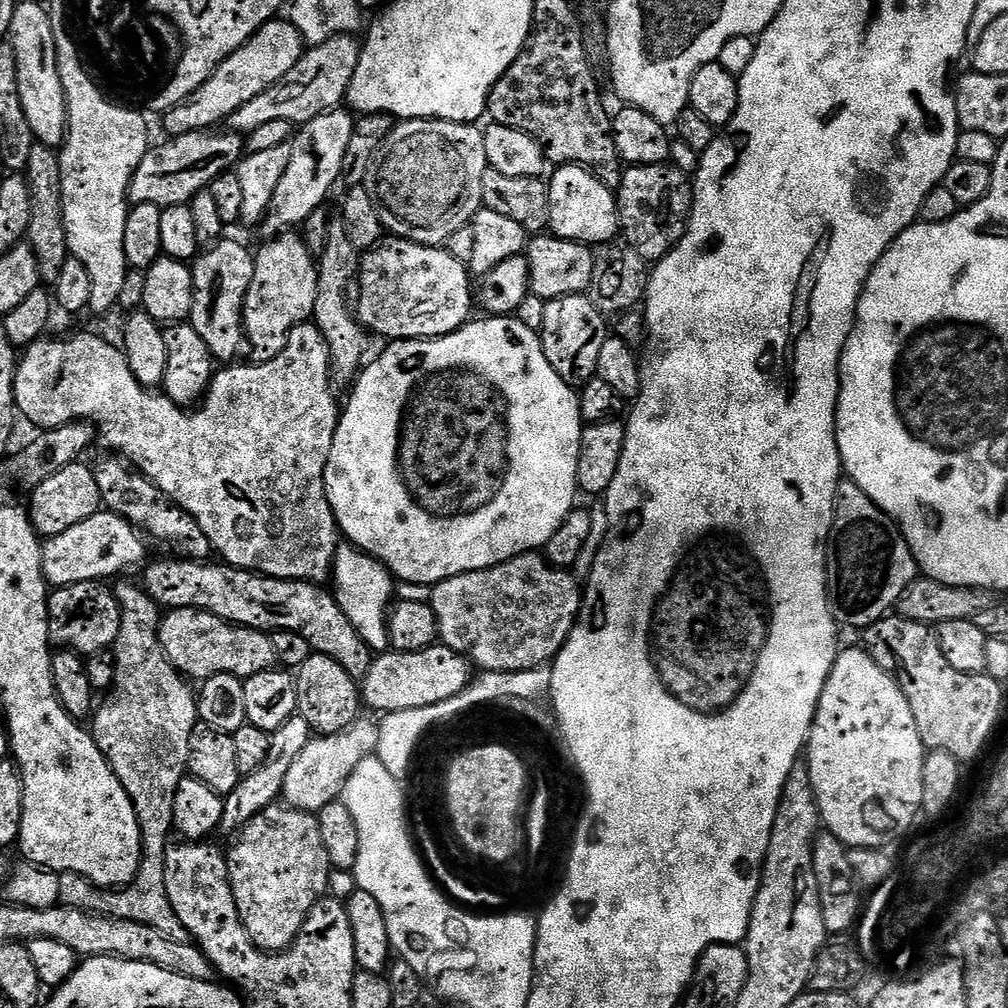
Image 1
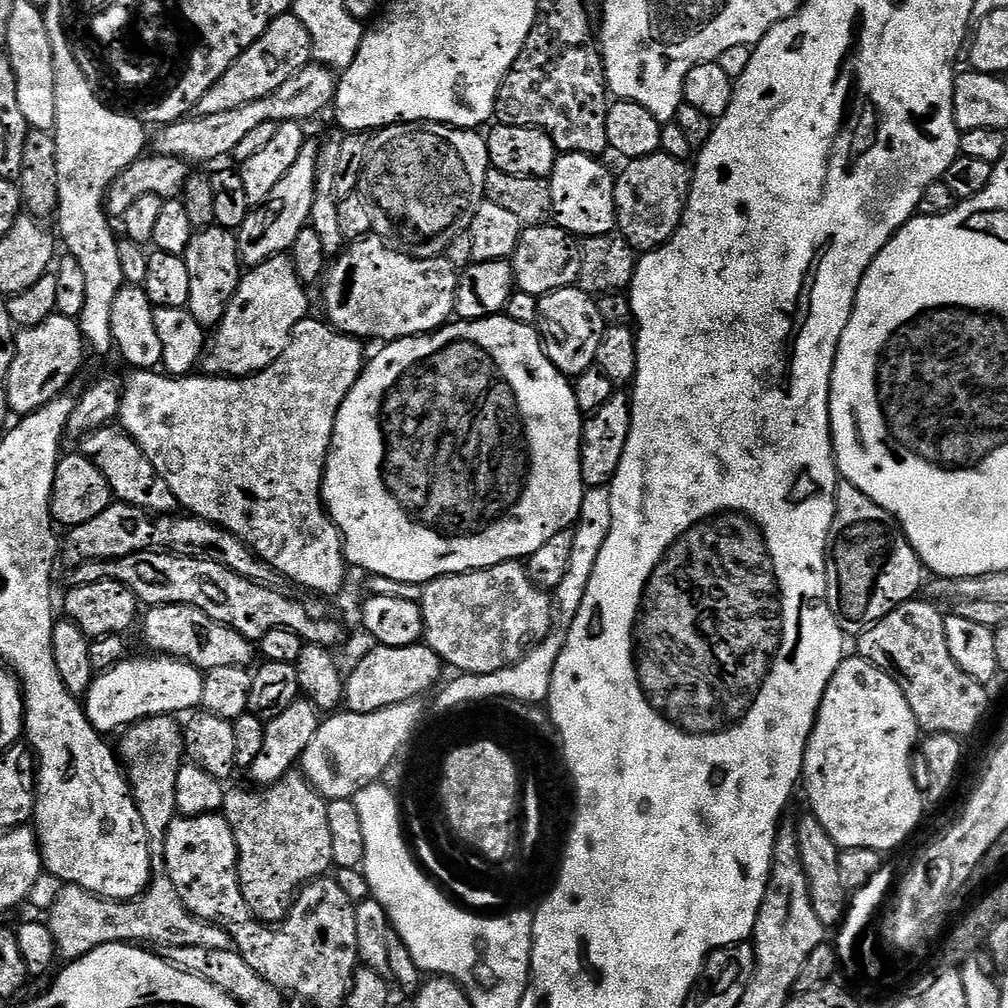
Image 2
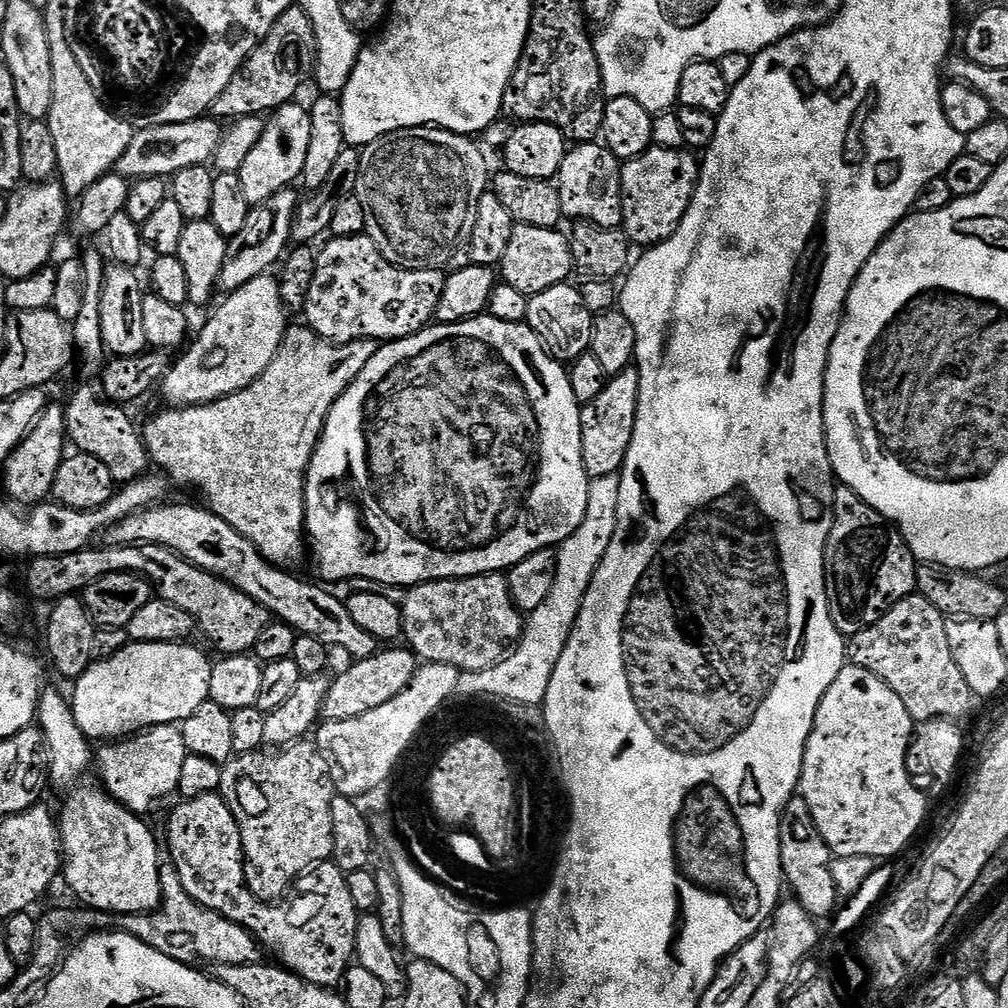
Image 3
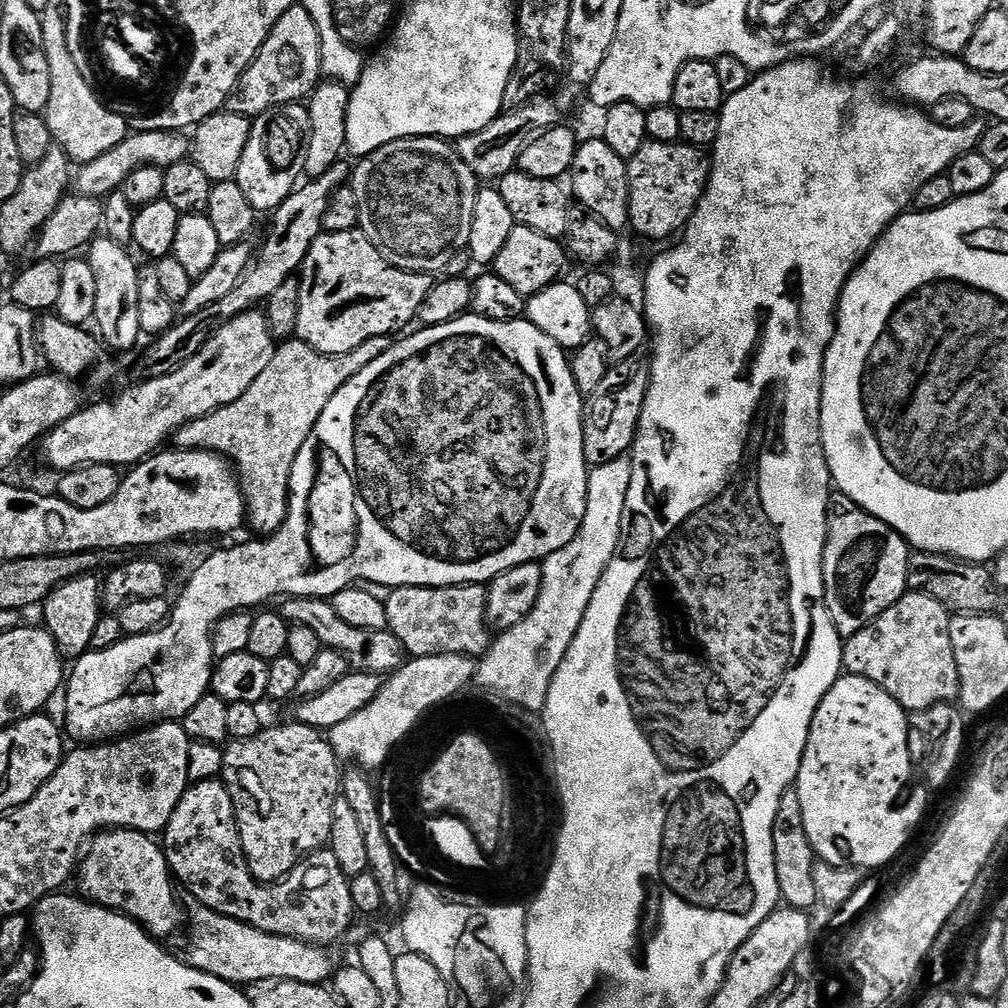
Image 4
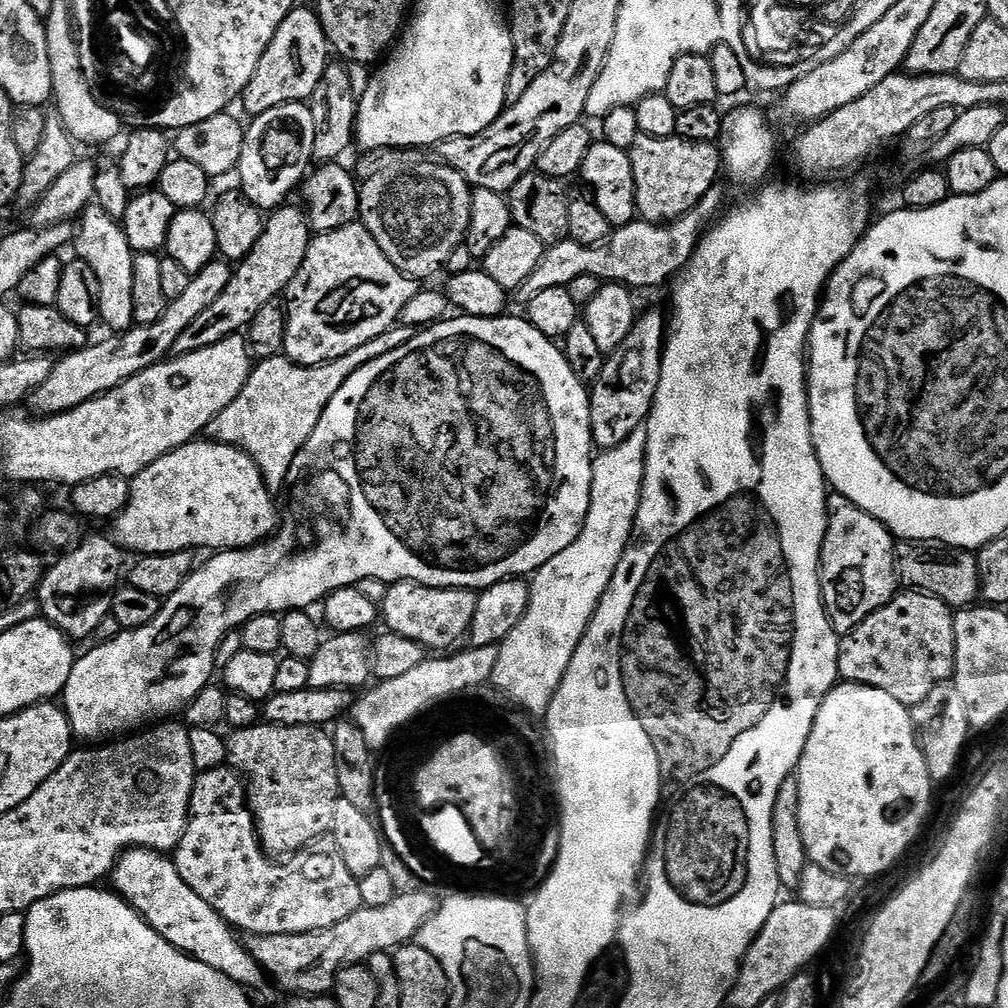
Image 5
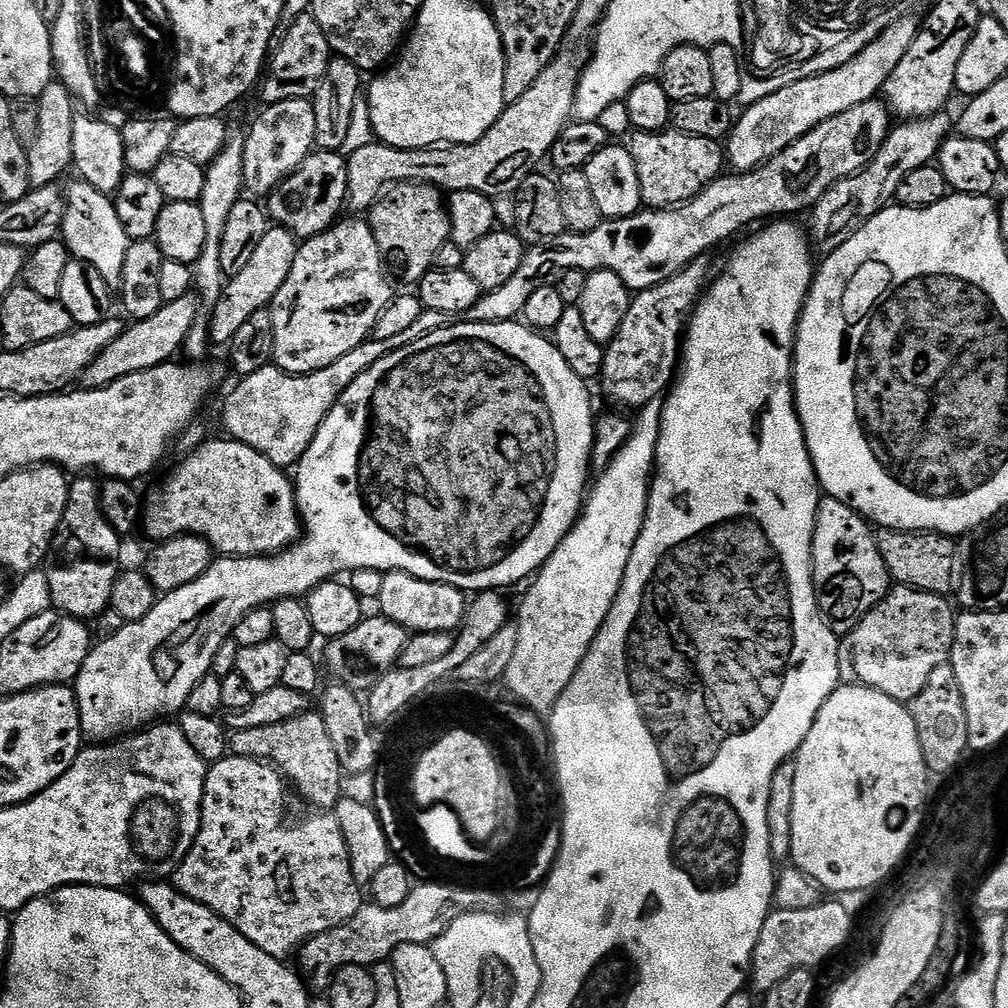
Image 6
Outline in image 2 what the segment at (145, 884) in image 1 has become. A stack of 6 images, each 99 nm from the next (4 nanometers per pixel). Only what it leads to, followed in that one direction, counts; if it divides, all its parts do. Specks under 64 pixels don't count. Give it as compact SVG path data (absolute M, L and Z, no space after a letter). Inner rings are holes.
M151 716L136 724L125 727L119 737L118 756L126 769L126 779L130 785L132 801L138 806L138 814L147 817L148 804L156 804L160 799L171 802L178 782L178 770L185 759L184 733L181 725L175 724L172 716ZM156 870L148 888L135 900L106 900L96 896L77 884L64 884L63 895L68 896L68 904L54 903L46 909L46 923L49 928L61 928L64 936L72 944L80 944L84 952L94 950L103 944L135 944L137 946L206 946L206 950L226 950L233 947L232 937L226 929L205 920L199 920L184 911L182 898L170 882L170 874Z

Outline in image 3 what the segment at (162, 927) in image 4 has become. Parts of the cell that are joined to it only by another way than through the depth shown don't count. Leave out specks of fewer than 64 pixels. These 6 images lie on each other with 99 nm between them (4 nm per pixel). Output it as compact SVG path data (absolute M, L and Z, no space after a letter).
M103 787L76 788L64 800L64 809L59 809L58 823L60 826L60 846L62 849L62 880L68 883L68 888L77 896L81 905L95 908L98 912L115 912L117 916L138 914L139 912L154 912L162 903L162 848L156 845L156 836L148 829L147 819L137 813L123 808L113 796L108 795Z

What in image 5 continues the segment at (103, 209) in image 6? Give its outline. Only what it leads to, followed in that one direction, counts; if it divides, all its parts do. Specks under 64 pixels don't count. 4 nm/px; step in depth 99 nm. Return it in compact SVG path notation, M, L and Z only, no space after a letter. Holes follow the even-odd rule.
M99 206L84 209L74 236L75 255L94 270L98 278L100 320L113 333L127 332L136 324L134 318L134 253L123 227ZM84 220L84 221L83 221ZM81 223L81 224L80 224ZM80 224L80 228L79 228Z

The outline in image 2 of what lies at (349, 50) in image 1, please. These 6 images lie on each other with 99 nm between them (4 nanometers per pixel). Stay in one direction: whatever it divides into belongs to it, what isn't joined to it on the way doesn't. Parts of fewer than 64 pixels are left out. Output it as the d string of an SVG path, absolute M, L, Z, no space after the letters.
M311 63L303 68L290 82L278 86L274 94L258 102L246 102L246 106L238 106L238 110L226 110L223 114L195 114L173 124L163 125L160 132L151 141L150 148L155 155L173 156L178 160L186 160L196 166L208 166L211 160L231 157L234 146L248 137L262 122L308 122L311 116L316 116L324 107L331 105L336 99L338 76L331 68L323 64Z

